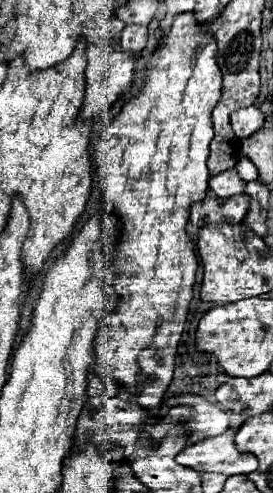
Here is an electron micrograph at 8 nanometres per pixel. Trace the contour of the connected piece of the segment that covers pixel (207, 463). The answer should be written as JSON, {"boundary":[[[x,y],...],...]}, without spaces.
{"boundary":[[[232,434],[190,444],[176,456],[176,462],[196,472],[222,472],[226,476],[248,474],[256,468],[256,460],[250,458],[250,454],[240,454],[234,448]]]}

